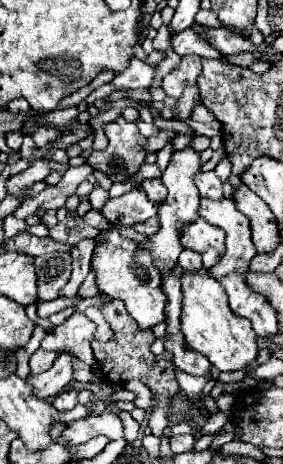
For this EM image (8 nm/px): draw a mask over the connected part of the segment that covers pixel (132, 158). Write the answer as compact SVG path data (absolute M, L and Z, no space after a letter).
M124 118L106 124L104 132L108 138L108 148L92 152L86 162L94 170L104 172L112 182L126 182L146 164L146 138L140 136L134 122L126 122Z

